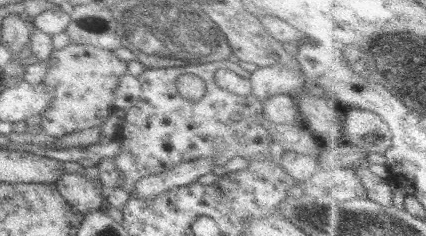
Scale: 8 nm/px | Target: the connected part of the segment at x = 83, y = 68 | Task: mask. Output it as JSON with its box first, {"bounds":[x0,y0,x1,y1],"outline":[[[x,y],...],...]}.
{"bounds":[39,44,128,138],"outline":[[[67,44],[66,46],[53,50],[47,59],[45,74],[41,83],[46,93],[51,97],[46,109],[40,114],[39,127],[42,132],[58,138],[89,127],[105,124],[106,117],[111,113],[114,88],[118,85],[119,77],[128,73],[126,62],[114,55],[113,51],[98,49],[90,45]]]}

